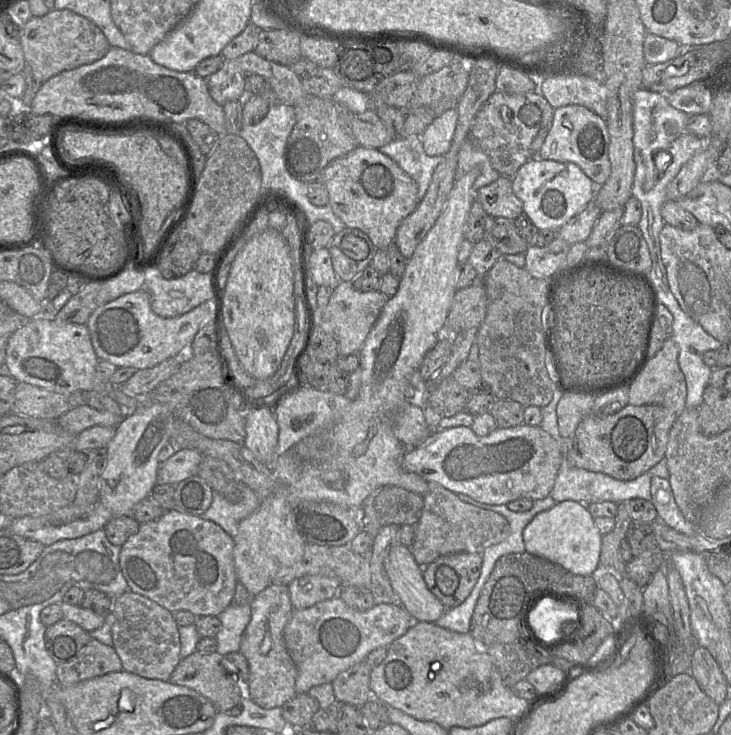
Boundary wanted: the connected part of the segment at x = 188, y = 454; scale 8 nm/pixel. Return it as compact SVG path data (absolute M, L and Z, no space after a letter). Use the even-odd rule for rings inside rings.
M181 448L160 465L157 484L177 485L198 473L203 455L192 448Z

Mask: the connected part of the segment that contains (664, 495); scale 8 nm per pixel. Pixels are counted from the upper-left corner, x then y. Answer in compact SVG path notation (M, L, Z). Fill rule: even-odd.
M658 476L651 478L651 502L657 510L658 518L667 526L686 535L699 532L696 524L684 518L667 479Z

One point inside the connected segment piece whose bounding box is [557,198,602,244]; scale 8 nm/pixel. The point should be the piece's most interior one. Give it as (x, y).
(578, 228)

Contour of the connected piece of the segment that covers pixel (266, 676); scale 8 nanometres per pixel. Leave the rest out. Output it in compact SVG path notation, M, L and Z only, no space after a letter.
M238 582L232 604L244 605L247 603L250 603L251 606L251 620L242 634L239 650L249 664L245 694L264 709L282 707L296 694L296 666L284 641L284 628L294 611L288 586L271 584L252 597L247 589Z

